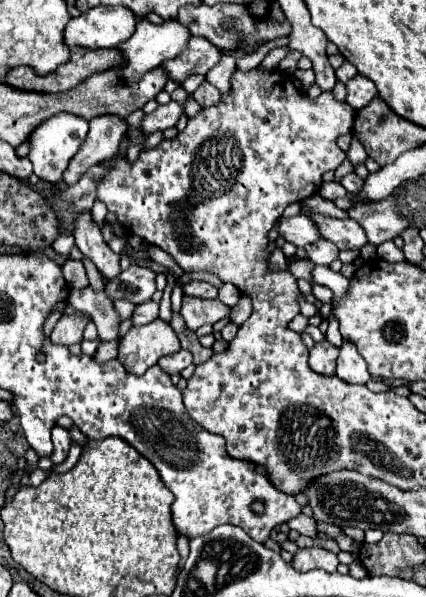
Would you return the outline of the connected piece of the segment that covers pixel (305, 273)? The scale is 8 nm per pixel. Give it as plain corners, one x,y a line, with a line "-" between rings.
300,260
300,262
288,264
288,272
292,272
296,278
306,278
310,284
312,284
312,276
310,276
312,268
314,268
314,264
310,260

